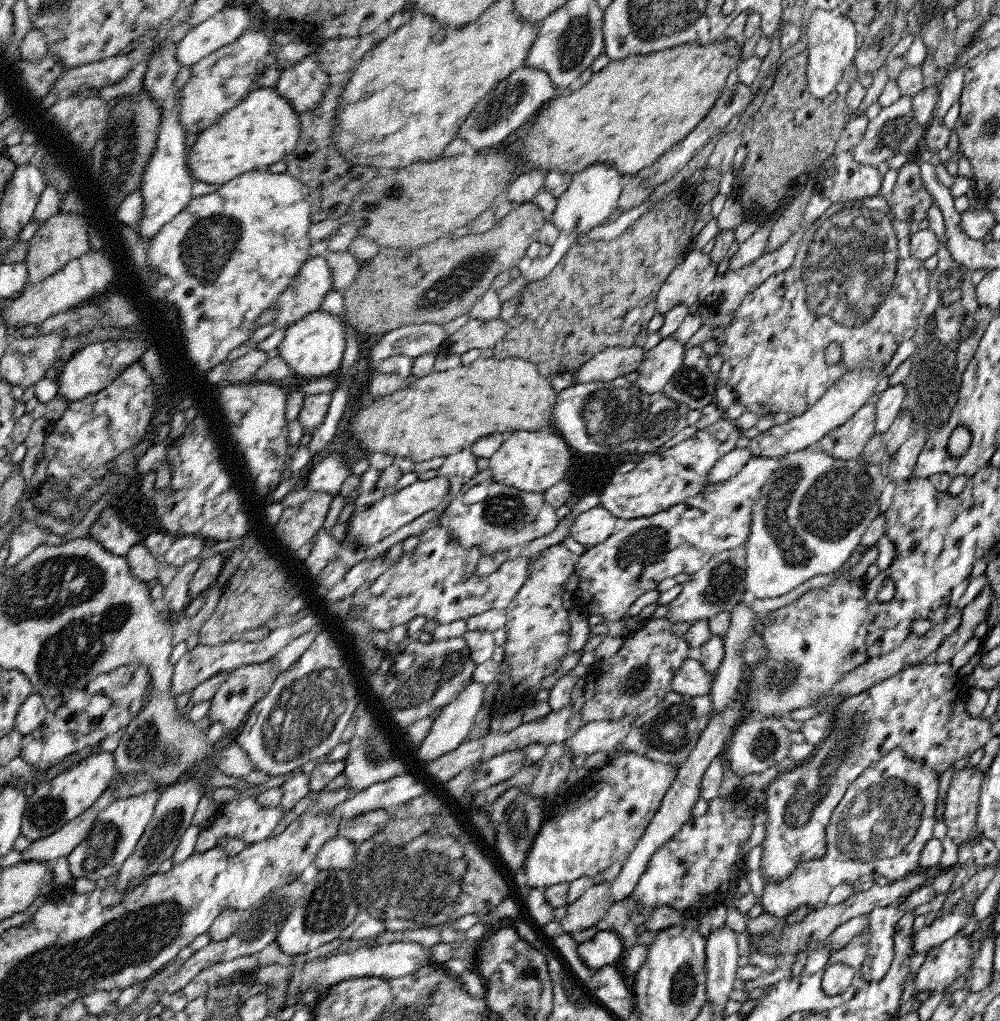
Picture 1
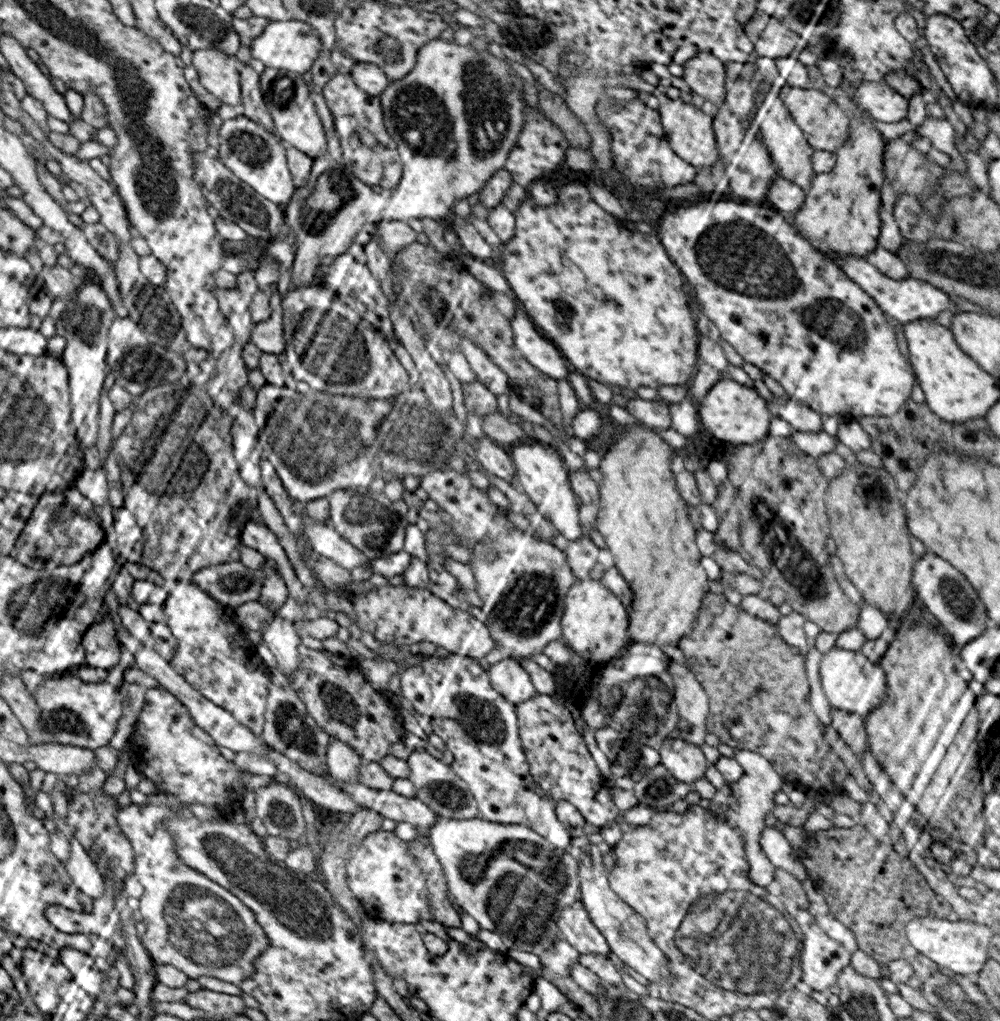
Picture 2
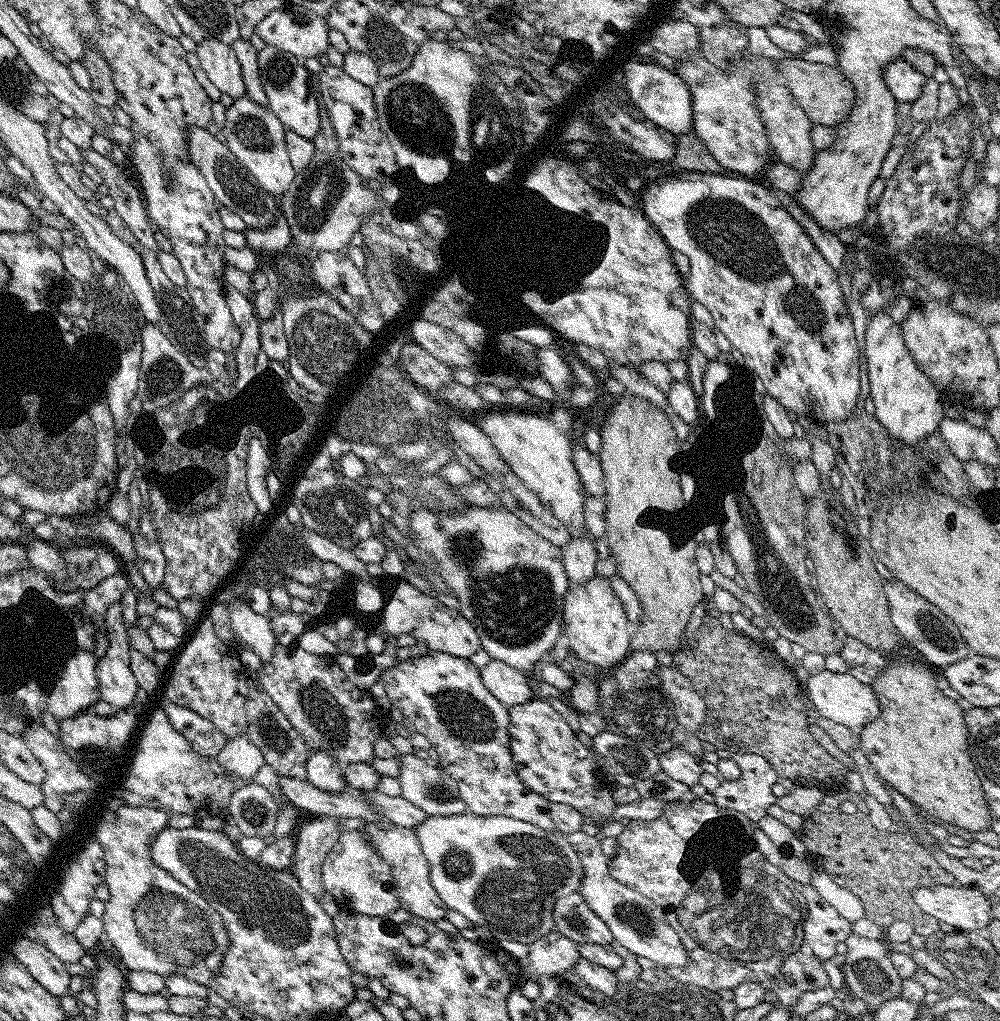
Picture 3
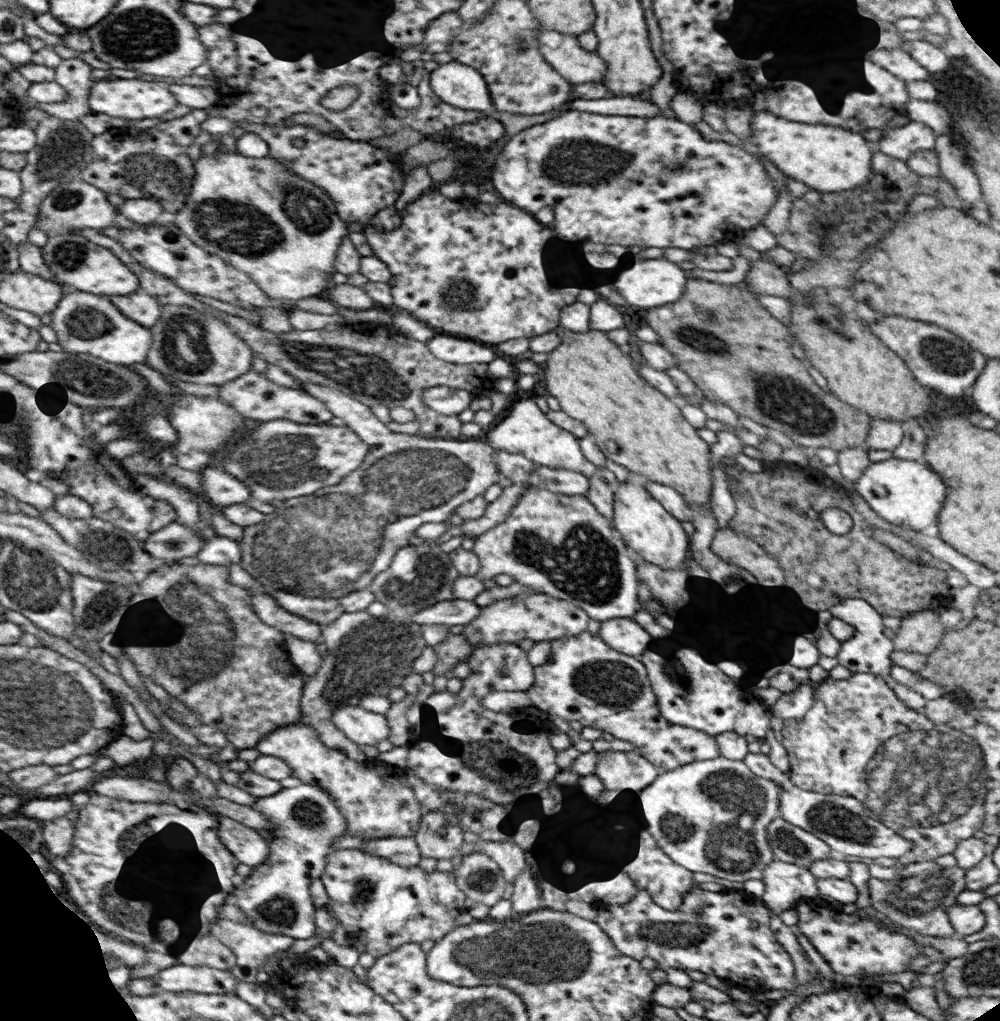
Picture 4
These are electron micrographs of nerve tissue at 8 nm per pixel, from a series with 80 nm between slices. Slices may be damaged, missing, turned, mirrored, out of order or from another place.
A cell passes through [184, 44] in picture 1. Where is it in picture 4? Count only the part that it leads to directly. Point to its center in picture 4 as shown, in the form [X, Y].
[897, 61]

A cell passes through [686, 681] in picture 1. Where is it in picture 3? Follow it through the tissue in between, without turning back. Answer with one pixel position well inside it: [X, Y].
[324, 772]

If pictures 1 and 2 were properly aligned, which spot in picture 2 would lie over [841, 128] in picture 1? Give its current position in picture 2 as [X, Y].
[872, 948]

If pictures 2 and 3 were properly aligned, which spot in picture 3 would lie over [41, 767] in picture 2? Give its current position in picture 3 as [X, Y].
[65, 811]

